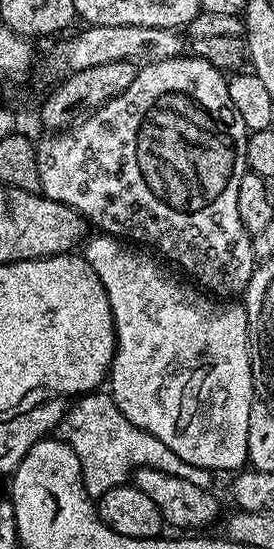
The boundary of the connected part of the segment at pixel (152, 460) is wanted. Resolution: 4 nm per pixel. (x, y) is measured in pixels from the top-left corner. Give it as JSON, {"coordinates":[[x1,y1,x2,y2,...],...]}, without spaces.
{"coordinates":[[109,393,83,394,75,402,78,403,75,406,73,403,58,423,56,434,70,445,76,456,80,456,82,479,91,498,97,500,104,492,123,485,141,466,168,472,168,476,180,476,180,480,188,480,205,490,215,485,215,475,211,471,180,460,180,456,176,456,176,452,172,452,164,440,144,432,144,428,136,428,136,424,132,424,132,420,120,412]]}

